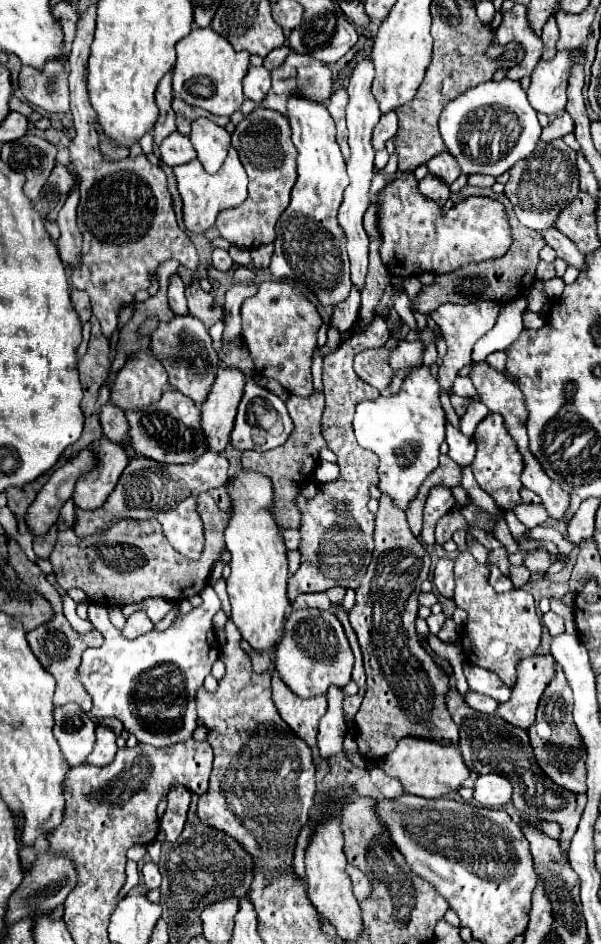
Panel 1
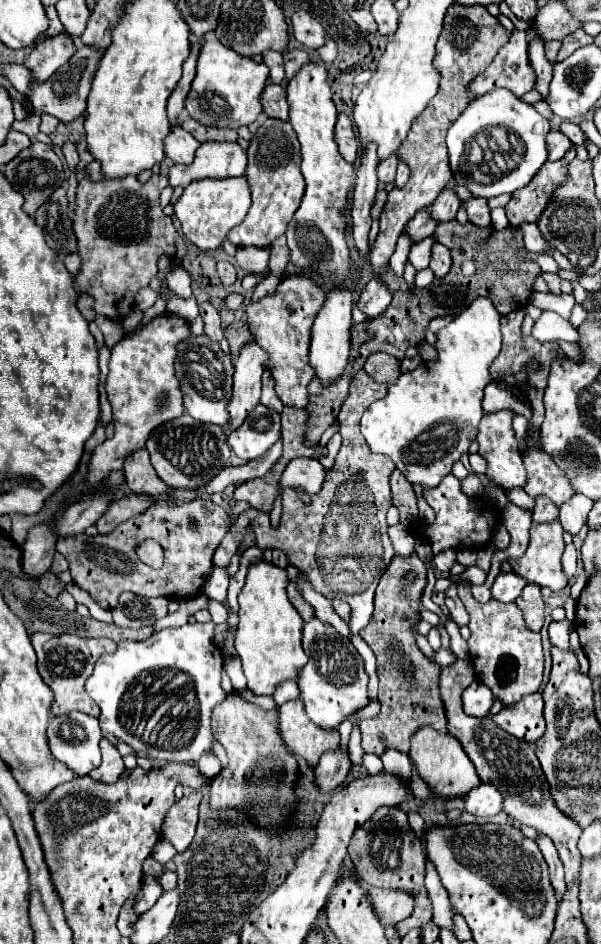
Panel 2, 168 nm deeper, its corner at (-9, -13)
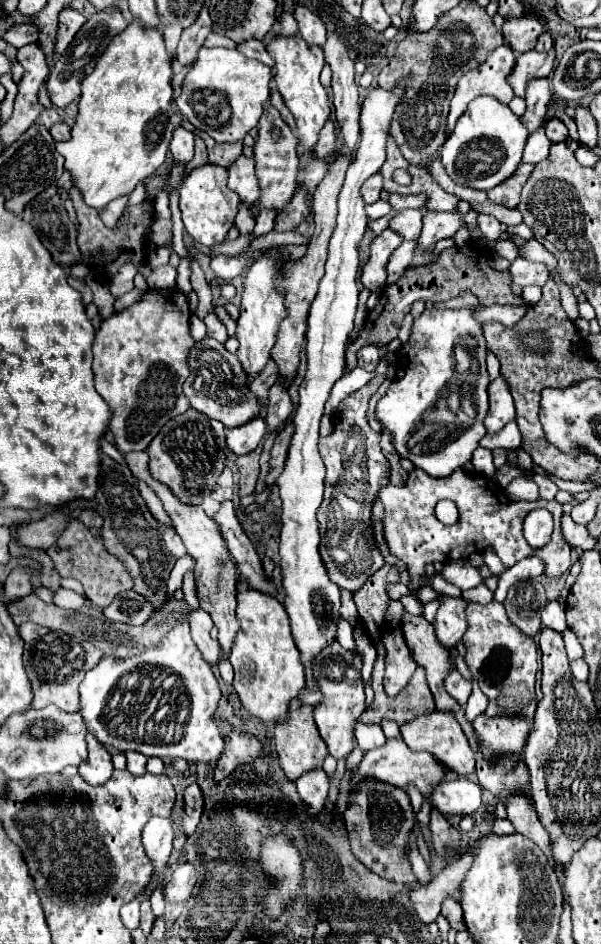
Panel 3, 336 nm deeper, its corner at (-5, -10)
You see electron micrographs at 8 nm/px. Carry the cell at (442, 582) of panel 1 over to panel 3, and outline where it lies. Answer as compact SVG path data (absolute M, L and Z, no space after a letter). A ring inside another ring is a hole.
M440 596L442 604L438 608L436 620L434 620L434 630L440 646L446 650L452 650L458 646L466 632L466 602L462 598L452 598L452 596Z

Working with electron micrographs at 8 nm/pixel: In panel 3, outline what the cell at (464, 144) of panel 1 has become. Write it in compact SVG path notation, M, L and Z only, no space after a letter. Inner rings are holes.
M480 96L460 116L456 128L440 148L442 164L446 168L446 174L456 184L476 190L490 190L500 184L500 180L512 176L512 172L518 168L526 138L528 130L506 104L498 104L498 100L492 100L490 96ZM480 142L484 144L484 150L490 156L480 156Z

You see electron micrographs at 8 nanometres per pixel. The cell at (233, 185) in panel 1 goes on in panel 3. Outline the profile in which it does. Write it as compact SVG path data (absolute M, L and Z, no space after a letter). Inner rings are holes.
M204 164L190 172L190 176L180 186L180 210L184 228L190 238L202 246L212 246L224 242L228 230L234 226L234 218L238 214L240 198L228 186L228 172L224 168L216 168L212 164Z

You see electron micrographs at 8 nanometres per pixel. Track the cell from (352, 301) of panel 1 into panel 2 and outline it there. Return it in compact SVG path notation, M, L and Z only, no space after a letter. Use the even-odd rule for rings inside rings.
M372 279L362 289L360 299L358 299L356 305L366 315L366 319L376 319L378 315L382 315L386 311L390 301L392 301L392 295L386 289L384 281L382 279Z

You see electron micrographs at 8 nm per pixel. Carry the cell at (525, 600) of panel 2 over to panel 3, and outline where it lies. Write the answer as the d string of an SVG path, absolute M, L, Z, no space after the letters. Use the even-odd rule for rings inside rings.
M536 578L518 580L508 590L508 596L504 600L508 620L530 638L534 638L542 628L540 612L544 604L548 604L548 598L544 594L542 584Z

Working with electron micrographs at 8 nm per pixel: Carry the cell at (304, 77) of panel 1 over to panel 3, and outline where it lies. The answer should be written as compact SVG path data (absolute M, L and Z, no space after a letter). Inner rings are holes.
M282 12L280 14L280 34L282 36L290 36L290 34L294 34L296 32L296 20L294 20L294 16L290 14L290 12Z

